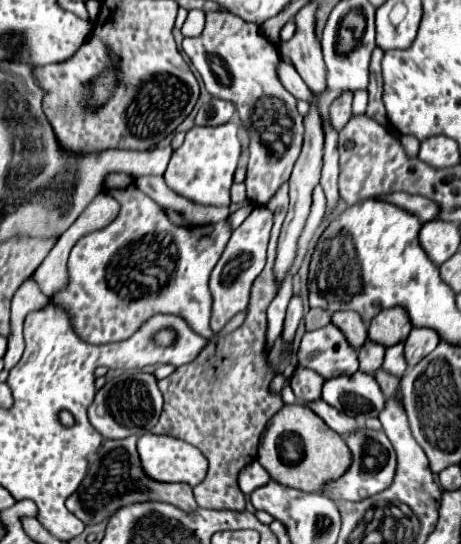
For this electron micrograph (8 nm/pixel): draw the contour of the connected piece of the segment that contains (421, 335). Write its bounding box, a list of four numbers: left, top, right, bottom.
[404,328,440,366]

